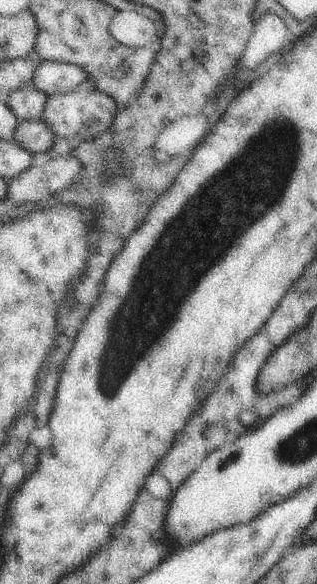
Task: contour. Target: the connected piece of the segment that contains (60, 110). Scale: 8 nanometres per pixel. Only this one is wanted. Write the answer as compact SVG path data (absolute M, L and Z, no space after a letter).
M87 80L83 81L75 91L58 96L47 95L47 105L45 105L39 121L43 121L51 129L53 135L59 135L78 146L80 143L105 133L107 127L111 125L111 121L115 119L115 113L118 110L118 105L113 99L109 99L105 93L99 93L93 87L93 83Z

